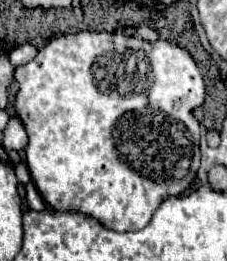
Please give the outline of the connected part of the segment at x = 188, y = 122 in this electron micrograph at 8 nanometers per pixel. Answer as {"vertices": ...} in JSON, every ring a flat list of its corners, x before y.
{"vertices":[[80,31,74,35,62,35,54,41,50,41,44,49,38,51,38,55,28,61,26,65,16,69,16,81,20,85,20,91,16,95,16,113,22,119,26,131,28,131,28,147,26,147,26,165,32,175,32,181,42,195,42,199,58,211,80,211,84,215,90,215,98,219,104,227,114,231,136,231,144,229,154,211,160,207,160,203,168,197,180,195,188,185,194,181,196,171,200,167,200,123,194,117,194,109,204,103,204,85,202,75,188,51,184,47,178,47,170,41,158,39,154,43,148,43,138,37,128,37,122,33,106,33,106,31]]}

